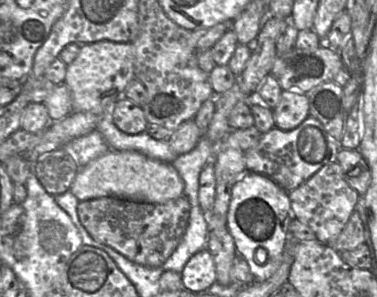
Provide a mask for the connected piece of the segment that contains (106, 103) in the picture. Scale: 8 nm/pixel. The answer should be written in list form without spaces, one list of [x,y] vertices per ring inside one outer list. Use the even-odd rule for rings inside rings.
[[[102,40],[82,44],[76,58],[67,65],[64,83],[72,94],[74,111],[113,113],[115,103],[134,79],[134,47],[131,42]]]

